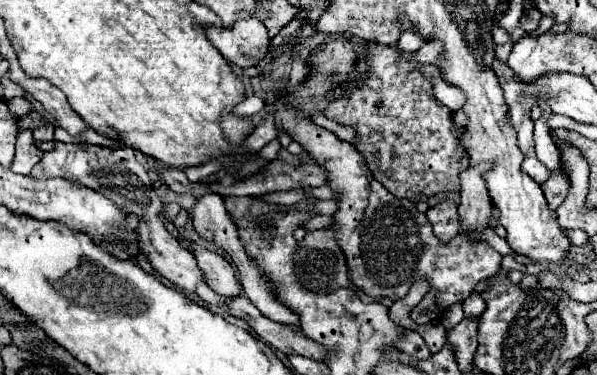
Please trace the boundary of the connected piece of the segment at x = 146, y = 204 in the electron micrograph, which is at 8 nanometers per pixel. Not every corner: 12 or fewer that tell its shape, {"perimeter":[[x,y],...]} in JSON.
{"perimeter":[[59,143],[33,167],[101,191],[139,215],[153,269],[195,293],[207,283],[165,229],[163,201],[131,147]]}

